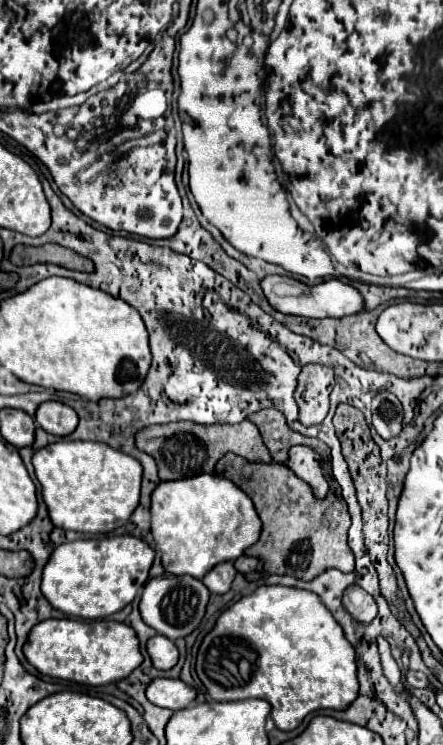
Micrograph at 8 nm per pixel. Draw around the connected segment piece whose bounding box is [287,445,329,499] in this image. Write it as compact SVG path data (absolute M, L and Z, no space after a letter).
M303 445L291 447L287 467L297 477L301 477L301 481L305 481L311 487L311 491L317 499L323 499L327 495L329 487L321 473L321 467L319 467L319 455L311 447L303 447Z

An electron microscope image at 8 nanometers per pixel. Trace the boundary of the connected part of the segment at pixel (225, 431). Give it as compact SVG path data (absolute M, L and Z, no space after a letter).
M243 421L237 425L211 425L203 427L199 423L165 423L165 425L151 425L137 433L137 445L145 453L153 455L159 465L161 481L175 481L183 477L193 477L201 473L213 473L215 463L227 453L237 453L247 461L255 463L271 463L271 453L265 447L259 429L251 421Z

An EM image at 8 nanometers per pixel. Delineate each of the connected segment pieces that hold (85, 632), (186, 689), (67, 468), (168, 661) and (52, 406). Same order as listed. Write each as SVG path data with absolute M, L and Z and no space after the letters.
M111 619L41 621L39 625L35 625L35 629L31 629L31 637L23 647L23 653L27 661L43 675L67 679L83 685L117 683L143 663L135 629Z
M153 679L147 687L147 699L157 707L167 707L173 711L185 709L193 703L197 691L183 683L181 679Z
M57 441L33 455L35 475L43 485L43 497L55 527L79 533L111 533L127 523L139 505L141 463L97 441Z
M155 635L147 641L147 653L157 669L171 669L179 661L179 651L175 643L163 635Z
M47 401L47 403L39 405L39 409L35 413L35 421L47 433L65 437L65 435L71 435L75 431L75 427L79 423L79 417L77 417L75 409L71 409L65 403Z

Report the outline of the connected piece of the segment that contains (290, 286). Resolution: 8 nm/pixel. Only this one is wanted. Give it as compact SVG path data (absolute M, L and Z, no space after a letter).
M269 275L261 281L263 293L267 297L267 301L273 305L273 309L281 311L281 313L289 313L289 315L301 315L301 317L345 317L345 315L353 315L353 313L361 313L365 309L365 299L359 293L359 289L355 289L349 283L343 283L339 279L331 279L319 285L305 285L297 279L291 277L281 277L281 275Z

